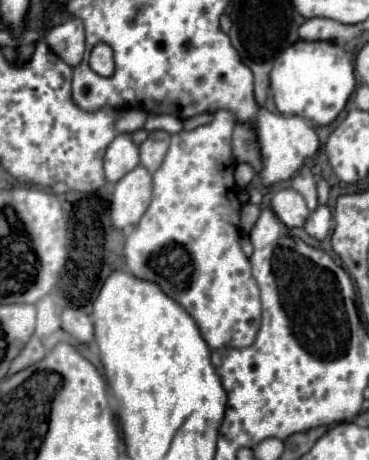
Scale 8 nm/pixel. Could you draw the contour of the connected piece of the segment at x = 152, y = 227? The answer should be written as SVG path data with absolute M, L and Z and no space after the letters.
M220 109L212 123L172 135L170 149L160 169L152 175L152 203L142 221L126 237L122 253L130 275L158 283L170 299L190 313L210 349L248 347L254 343L260 329L260 291L252 277L250 261L240 247L240 231L236 227L240 219L240 201L234 183L234 161L230 157L234 125L234 115Z

